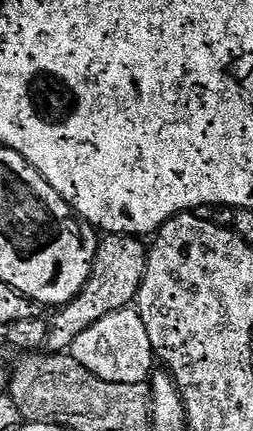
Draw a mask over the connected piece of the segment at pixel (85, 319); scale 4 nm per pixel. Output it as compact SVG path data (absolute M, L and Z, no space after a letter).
M111 233L103 236L98 243L98 250L94 256L94 269L90 278L84 283L82 290L72 301L61 306L54 318L49 318L45 348L51 353L61 353L69 350L70 345L92 323L104 319L104 315L112 315L117 309L129 309L138 300L138 292L146 274L145 244L141 245L139 238L124 233Z

